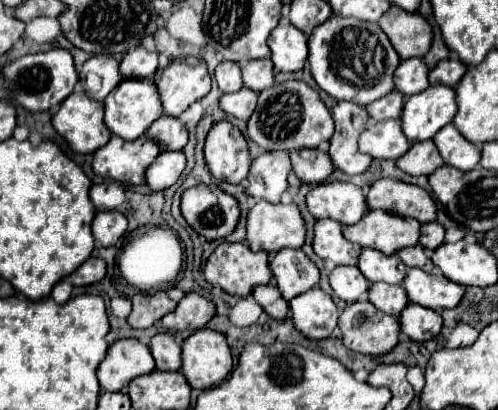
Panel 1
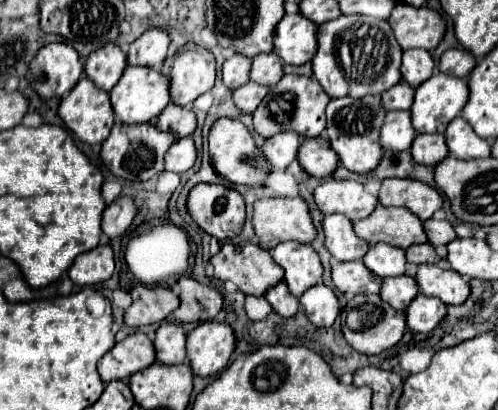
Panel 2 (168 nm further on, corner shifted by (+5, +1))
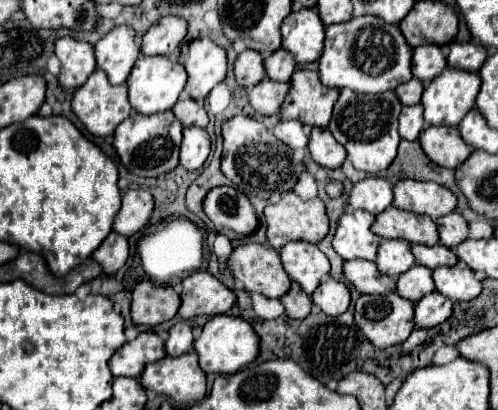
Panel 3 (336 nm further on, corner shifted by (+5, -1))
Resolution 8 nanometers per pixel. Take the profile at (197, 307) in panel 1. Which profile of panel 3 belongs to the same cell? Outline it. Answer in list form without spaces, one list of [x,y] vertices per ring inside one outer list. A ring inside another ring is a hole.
[[[196,271],[182,281],[182,305],[178,315],[192,319],[196,315],[222,315],[236,303],[234,291],[220,283],[208,271]]]

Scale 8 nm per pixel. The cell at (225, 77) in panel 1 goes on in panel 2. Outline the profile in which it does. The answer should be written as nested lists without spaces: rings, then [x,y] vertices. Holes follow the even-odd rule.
[[[232,55],[222,65],[222,81],[228,89],[238,89],[240,85],[248,83],[248,71],[250,71],[250,59],[244,55]]]

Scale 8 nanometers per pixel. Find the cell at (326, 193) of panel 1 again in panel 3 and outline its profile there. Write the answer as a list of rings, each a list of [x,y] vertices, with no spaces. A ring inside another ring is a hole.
[[[368,177],[354,185],[352,195],[348,199],[348,207],[352,209],[364,209],[374,215],[390,207],[394,201],[392,183],[382,177]]]

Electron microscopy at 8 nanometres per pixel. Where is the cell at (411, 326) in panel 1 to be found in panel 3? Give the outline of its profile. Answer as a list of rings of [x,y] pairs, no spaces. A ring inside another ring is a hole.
[[[432,291],[416,303],[416,327],[434,327],[444,323],[452,315],[452,301],[448,297]]]

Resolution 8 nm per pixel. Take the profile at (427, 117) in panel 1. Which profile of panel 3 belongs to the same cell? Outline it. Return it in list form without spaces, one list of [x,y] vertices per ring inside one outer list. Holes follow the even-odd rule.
[[[446,67],[438,77],[434,77],[426,85],[422,93],[426,123],[448,127],[460,125],[464,115],[474,107],[478,91],[480,91],[478,73]]]

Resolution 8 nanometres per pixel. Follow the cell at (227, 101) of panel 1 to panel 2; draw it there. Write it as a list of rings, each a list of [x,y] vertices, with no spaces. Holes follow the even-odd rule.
[[[250,81],[248,85],[242,85],[236,91],[232,91],[232,101],[240,111],[252,113],[260,105],[260,101],[266,97],[266,93],[268,93],[268,87]]]

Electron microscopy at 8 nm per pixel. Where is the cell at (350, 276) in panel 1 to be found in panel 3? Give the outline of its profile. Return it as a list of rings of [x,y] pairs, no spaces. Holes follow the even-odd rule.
[[[346,261],[344,275],[362,293],[384,295],[396,289],[396,281],[392,277],[384,277],[372,261]]]

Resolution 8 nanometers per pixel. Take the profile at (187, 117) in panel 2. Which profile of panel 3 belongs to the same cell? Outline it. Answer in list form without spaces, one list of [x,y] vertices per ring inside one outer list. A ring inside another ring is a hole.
[[[186,93],[178,99],[172,113],[176,115],[176,119],[182,121],[184,127],[206,127],[208,125],[208,113],[204,109],[204,103],[188,97]]]

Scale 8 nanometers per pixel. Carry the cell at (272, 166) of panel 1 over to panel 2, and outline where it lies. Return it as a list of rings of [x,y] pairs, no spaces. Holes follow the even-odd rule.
[[[284,131],[280,135],[266,139],[260,151],[268,159],[270,171],[284,171],[294,161],[298,145],[300,145],[300,135],[294,131]]]

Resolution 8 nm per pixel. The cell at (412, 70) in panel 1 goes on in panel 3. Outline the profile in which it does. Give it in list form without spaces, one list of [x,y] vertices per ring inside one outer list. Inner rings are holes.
[[[422,45],[414,49],[412,57],[412,75],[422,83],[432,81],[446,69],[446,55],[436,45]]]

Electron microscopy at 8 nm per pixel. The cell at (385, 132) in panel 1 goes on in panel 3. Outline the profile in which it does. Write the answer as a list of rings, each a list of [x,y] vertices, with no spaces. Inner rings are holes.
[[[412,105],[412,107],[404,107],[400,113],[400,137],[414,141],[418,139],[420,131],[424,129],[424,109],[420,109],[420,105]]]

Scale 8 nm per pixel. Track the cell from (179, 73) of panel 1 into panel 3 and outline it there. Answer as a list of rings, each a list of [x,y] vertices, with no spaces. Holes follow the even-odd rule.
[[[210,37],[190,41],[186,57],[182,57],[182,65],[188,73],[188,83],[184,91],[196,101],[204,101],[212,87],[226,79],[226,49],[214,43]]]

